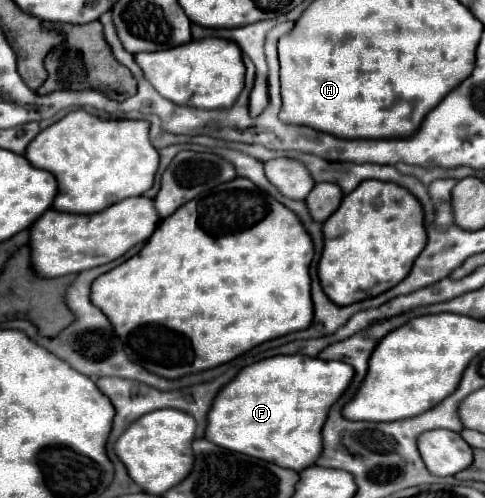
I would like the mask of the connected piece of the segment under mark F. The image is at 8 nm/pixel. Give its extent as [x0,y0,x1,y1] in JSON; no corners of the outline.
[204,355,354,469]

